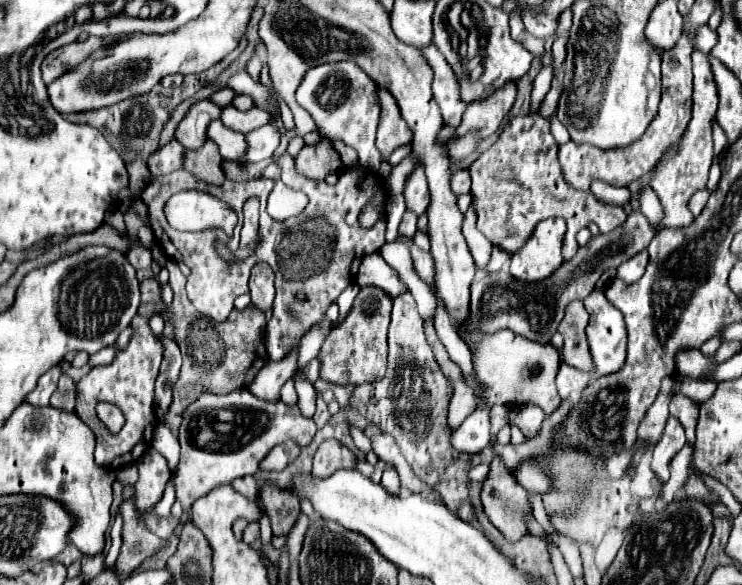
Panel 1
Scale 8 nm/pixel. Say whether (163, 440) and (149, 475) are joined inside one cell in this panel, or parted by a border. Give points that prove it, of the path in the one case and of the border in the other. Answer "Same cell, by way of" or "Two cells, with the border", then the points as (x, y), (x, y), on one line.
Two cells, with the border (151, 445), (156, 450), (158, 450), (158, 452), (160, 452), (162, 456), (166, 457), (166, 460), (168, 461), (168, 466), (171, 468), (172, 472)

